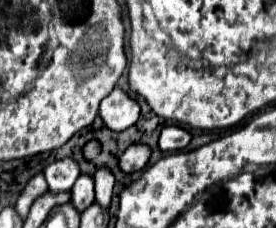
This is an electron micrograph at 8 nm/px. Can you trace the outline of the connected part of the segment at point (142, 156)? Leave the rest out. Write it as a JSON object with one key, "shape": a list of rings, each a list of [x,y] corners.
{"shape":[[[130,145],[118,159],[118,167],[124,171],[124,173],[134,173],[134,171],[140,171],[146,167],[150,159],[150,147],[146,145]]]}

